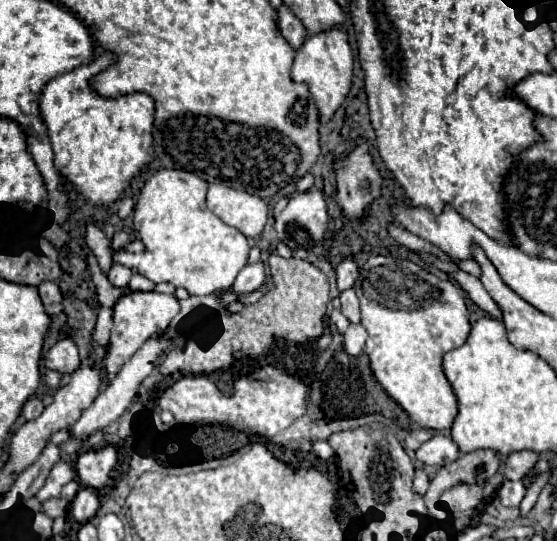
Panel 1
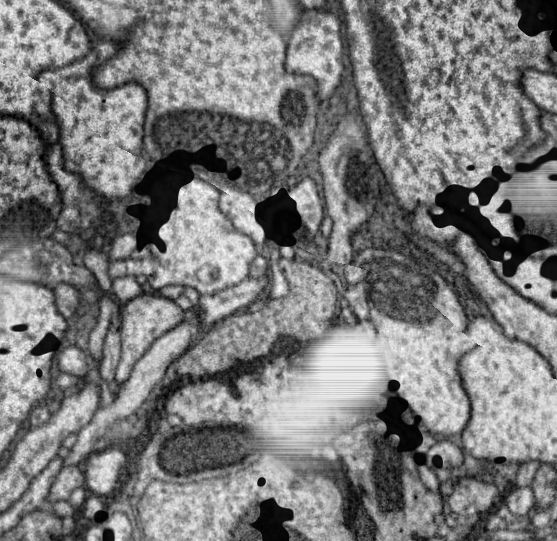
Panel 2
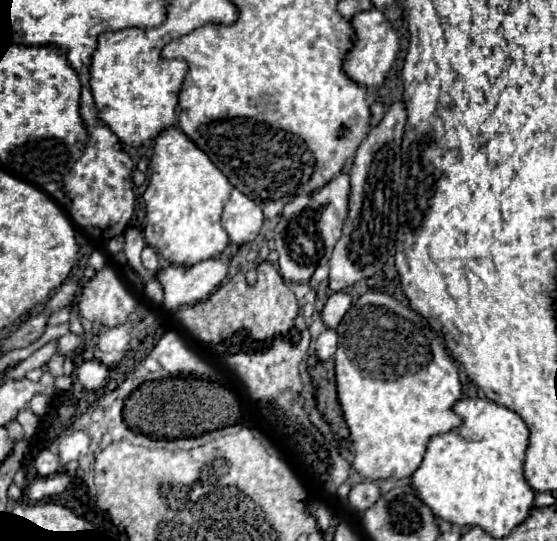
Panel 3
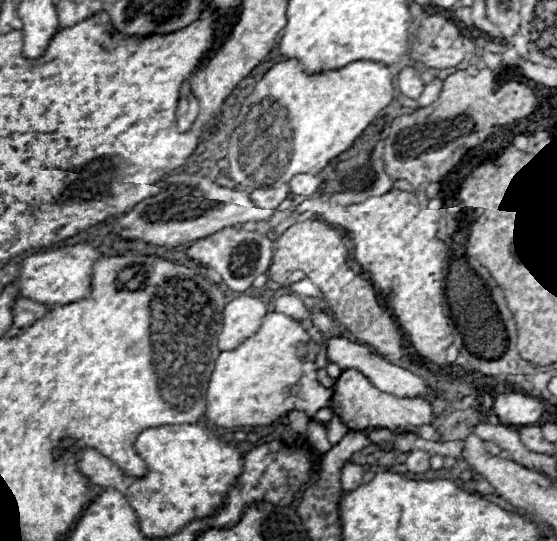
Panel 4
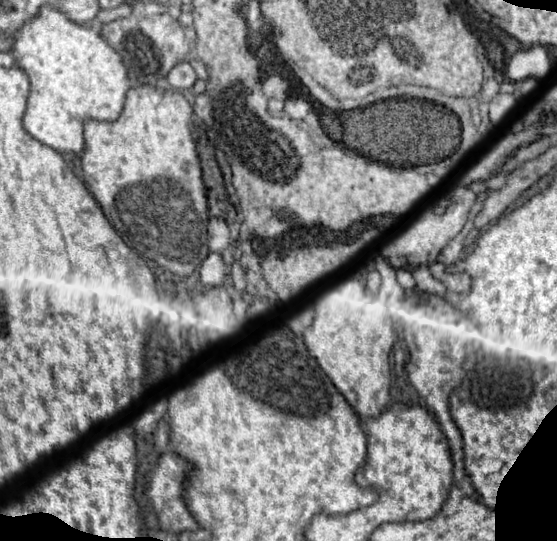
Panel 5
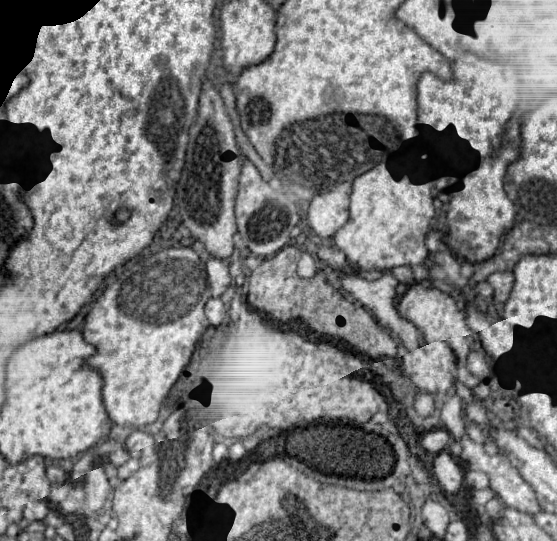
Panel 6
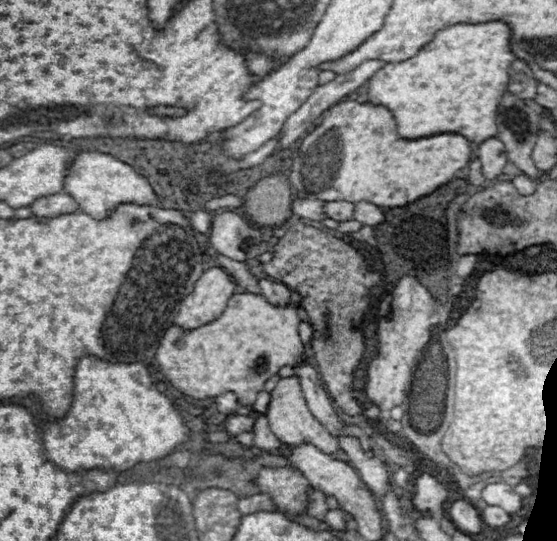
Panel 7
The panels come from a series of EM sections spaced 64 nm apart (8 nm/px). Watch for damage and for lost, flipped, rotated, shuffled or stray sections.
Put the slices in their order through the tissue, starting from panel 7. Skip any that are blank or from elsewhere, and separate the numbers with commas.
7, 1, 2, 4, 6, 3, 5

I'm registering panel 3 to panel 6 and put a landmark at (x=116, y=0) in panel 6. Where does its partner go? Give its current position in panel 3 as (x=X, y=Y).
(x=507, y=54)

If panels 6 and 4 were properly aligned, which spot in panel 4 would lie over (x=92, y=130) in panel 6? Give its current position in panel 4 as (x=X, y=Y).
(x=95, y=104)

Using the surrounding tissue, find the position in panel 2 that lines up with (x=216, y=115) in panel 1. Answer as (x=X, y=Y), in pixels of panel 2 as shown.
(x=207, y=110)

